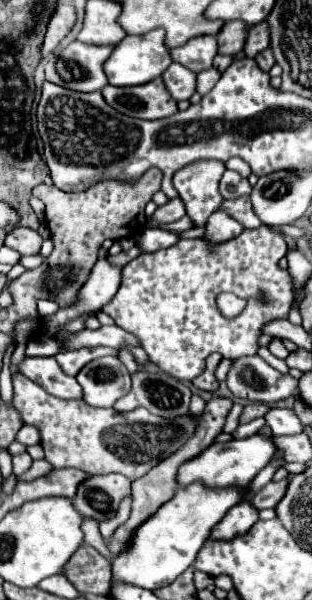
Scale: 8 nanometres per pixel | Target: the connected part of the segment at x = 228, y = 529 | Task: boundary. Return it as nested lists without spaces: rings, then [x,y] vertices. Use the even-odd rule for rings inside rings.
[[[249,501],[237,503],[233,509],[229,509],[229,513],[219,521],[219,525],[213,529],[209,539],[233,539],[239,537],[243,533],[247,533],[247,529],[251,525],[255,525],[259,521],[259,511],[253,509],[253,505]]]

